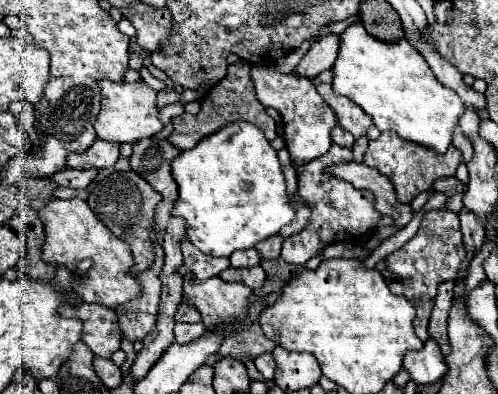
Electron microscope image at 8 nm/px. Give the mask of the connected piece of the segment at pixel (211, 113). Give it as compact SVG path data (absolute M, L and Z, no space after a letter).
M241 59L233 65L229 65L227 75L205 95L205 99L201 101L201 111L197 115L183 113L183 115L173 119L175 129L169 135L169 141L175 143L175 147L179 147L181 151L183 149L193 149L203 137L209 137L209 135L217 133L219 129L223 129L225 125L235 123L235 121L249 121L249 123L257 125L269 141L273 141L277 137L275 121L267 115L265 107L259 103L259 99L255 95L255 87L253 87L253 81L251 81L251 65L241 61Z

